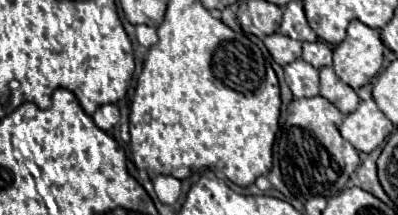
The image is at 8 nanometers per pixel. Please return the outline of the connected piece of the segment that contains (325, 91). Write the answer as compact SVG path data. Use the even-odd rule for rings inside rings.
M321 68L319 78L321 78L321 96L327 98L333 106L337 106L341 114L351 114L357 108L359 96L355 94L353 88L349 88L345 82L339 80L333 68Z

